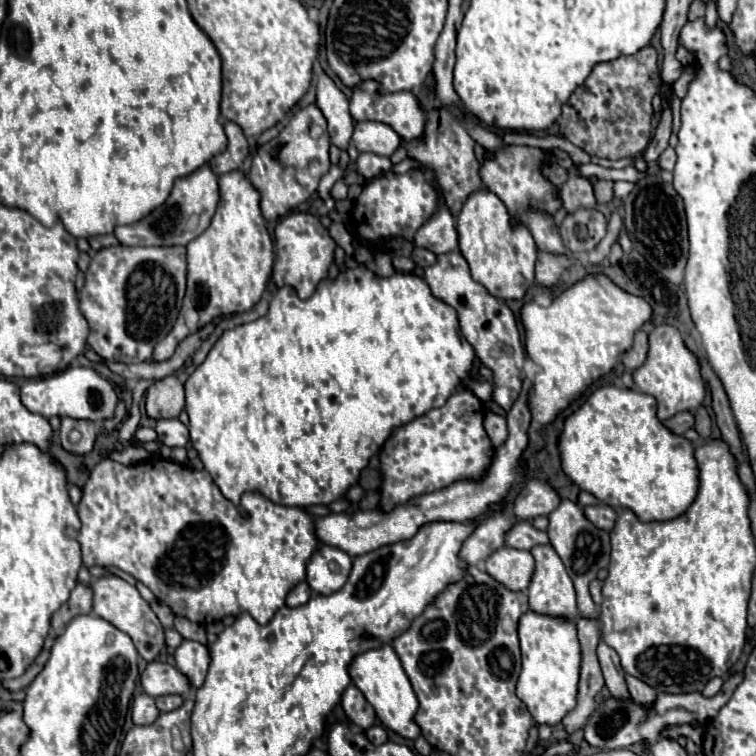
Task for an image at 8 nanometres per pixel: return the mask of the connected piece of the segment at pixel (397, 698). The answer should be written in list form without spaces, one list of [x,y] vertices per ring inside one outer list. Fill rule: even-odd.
[[[390,643],[354,655],[348,673],[352,683],[364,693],[366,701],[376,709],[376,715],[384,727],[390,727],[406,739],[416,739],[420,735],[418,725],[414,725],[414,709],[418,709],[418,699],[414,697],[414,689],[410,689],[410,679],[406,677],[402,663],[398,661],[398,655],[394,653]]]

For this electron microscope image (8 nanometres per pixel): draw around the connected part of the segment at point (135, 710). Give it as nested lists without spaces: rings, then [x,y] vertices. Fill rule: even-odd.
[[[146,693],[138,695],[134,699],[134,705],[132,705],[132,721],[134,725],[150,725],[156,721],[156,717],[160,715],[160,711],[156,709],[156,703],[152,697],[148,697]]]

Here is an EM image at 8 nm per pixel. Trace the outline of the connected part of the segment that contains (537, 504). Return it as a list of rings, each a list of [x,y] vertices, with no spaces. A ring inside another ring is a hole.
[[[532,479],[516,495],[512,509],[518,519],[528,521],[538,515],[548,515],[550,511],[554,511],[554,505],[558,505],[558,501],[560,499],[556,491],[546,481]]]

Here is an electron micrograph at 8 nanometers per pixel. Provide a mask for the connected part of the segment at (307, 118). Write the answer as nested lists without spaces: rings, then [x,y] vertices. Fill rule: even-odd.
[[[314,103],[304,109],[298,109],[288,119],[286,127],[280,131],[276,139],[258,147],[258,153],[254,157],[248,177],[262,195],[260,205],[266,221],[282,219],[284,215],[288,215],[288,211],[304,203],[316,191],[320,177],[330,169],[328,147],[330,147],[330,137],[326,133],[326,119],[322,117],[320,109]],[[312,125],[320,125],[324,129],[324,133],[318,139],[310,135]]]

